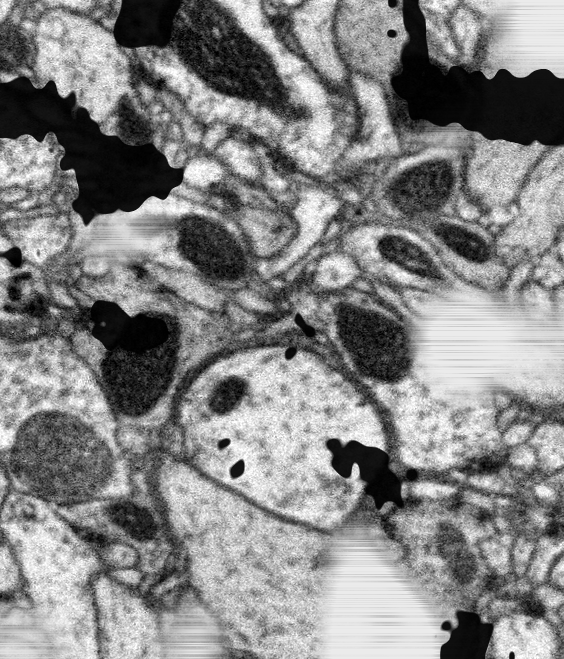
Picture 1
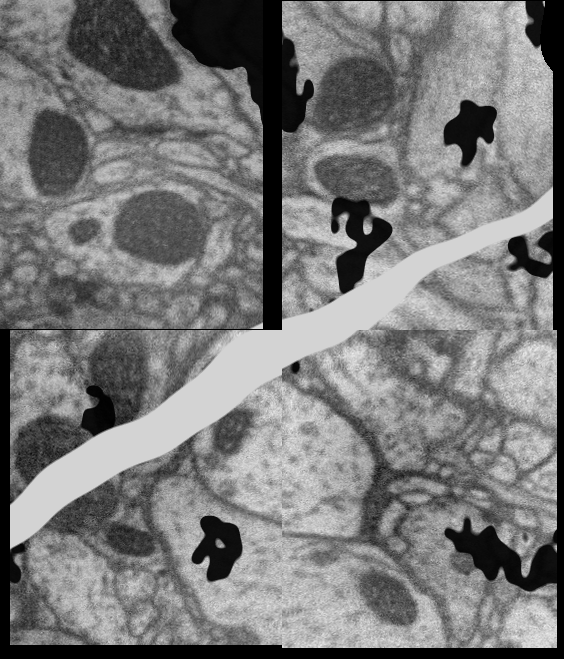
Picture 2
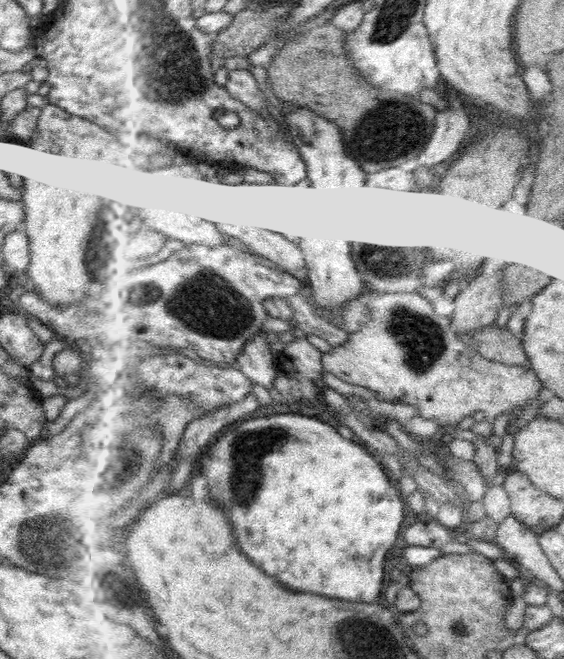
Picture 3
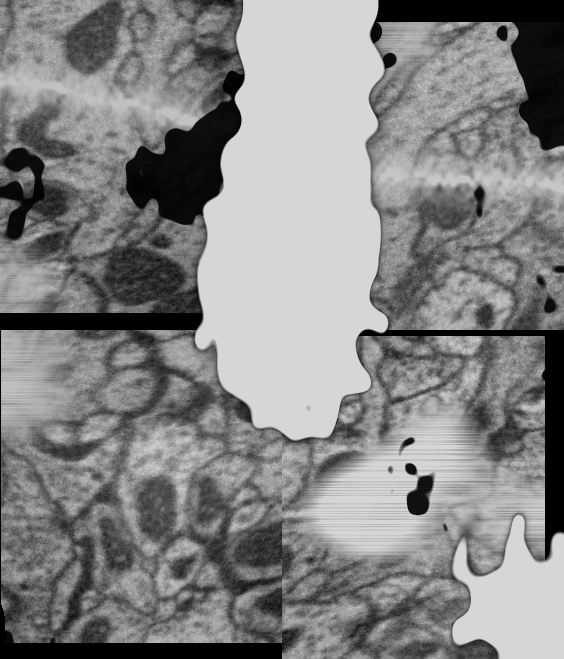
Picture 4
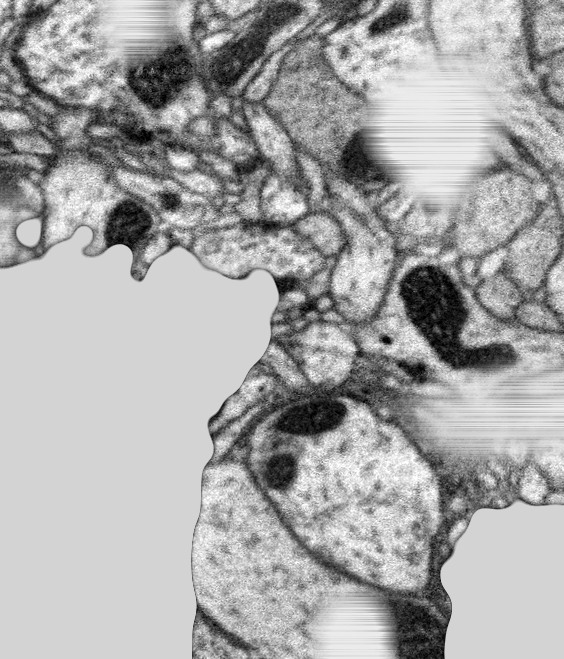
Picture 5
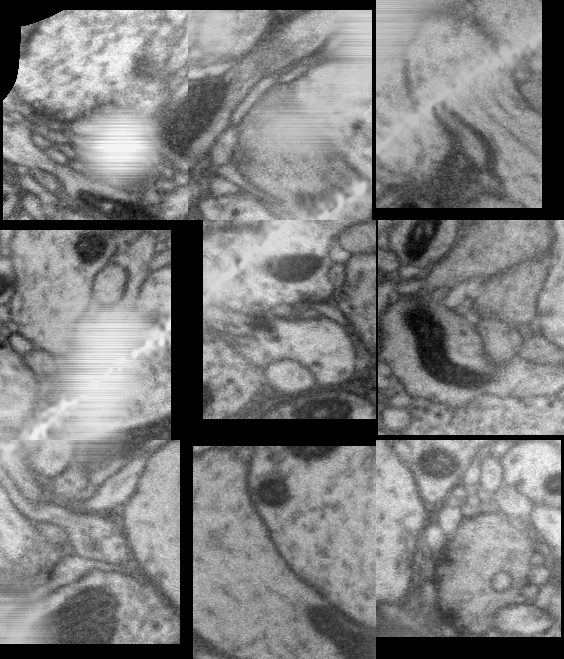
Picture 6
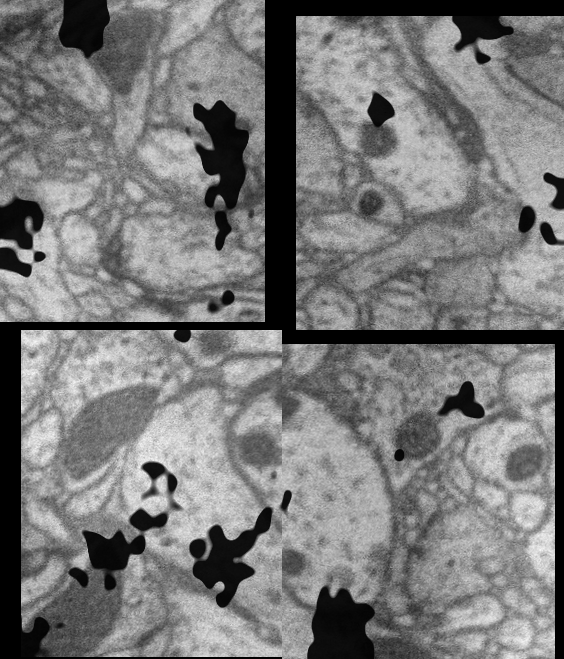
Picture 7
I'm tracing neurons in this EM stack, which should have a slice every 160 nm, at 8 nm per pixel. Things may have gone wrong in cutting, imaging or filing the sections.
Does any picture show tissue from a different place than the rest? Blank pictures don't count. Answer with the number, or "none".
4

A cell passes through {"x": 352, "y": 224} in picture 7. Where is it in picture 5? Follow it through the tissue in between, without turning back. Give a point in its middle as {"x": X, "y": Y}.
{"x": 322, "y": 231}

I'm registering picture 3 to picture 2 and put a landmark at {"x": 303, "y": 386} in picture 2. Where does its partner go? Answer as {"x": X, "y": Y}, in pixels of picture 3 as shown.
{"x": 334, "y": 426}

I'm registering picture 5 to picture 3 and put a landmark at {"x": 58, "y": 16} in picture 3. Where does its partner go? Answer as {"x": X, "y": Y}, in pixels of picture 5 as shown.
{"x": 39, "y": 7}

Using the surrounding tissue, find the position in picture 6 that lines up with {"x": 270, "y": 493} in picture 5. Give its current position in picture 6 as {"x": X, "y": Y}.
{"x": 253, "y": 504}

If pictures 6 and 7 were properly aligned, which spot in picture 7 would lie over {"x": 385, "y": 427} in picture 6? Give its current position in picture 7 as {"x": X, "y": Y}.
{"x": 350, "y": 387}

